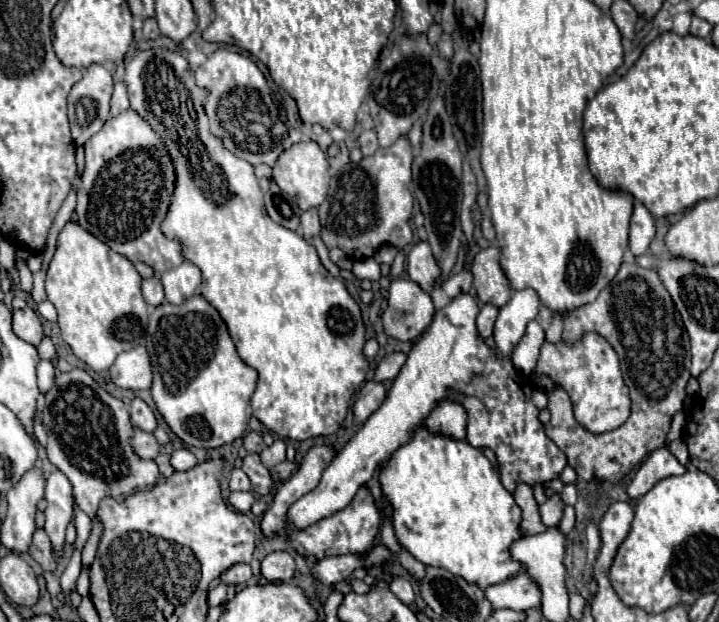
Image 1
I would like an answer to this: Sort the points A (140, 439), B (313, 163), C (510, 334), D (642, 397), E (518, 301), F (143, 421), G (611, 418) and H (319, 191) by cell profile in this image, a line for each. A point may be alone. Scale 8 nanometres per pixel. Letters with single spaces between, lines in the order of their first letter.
A
B H
C E
D
F
G

